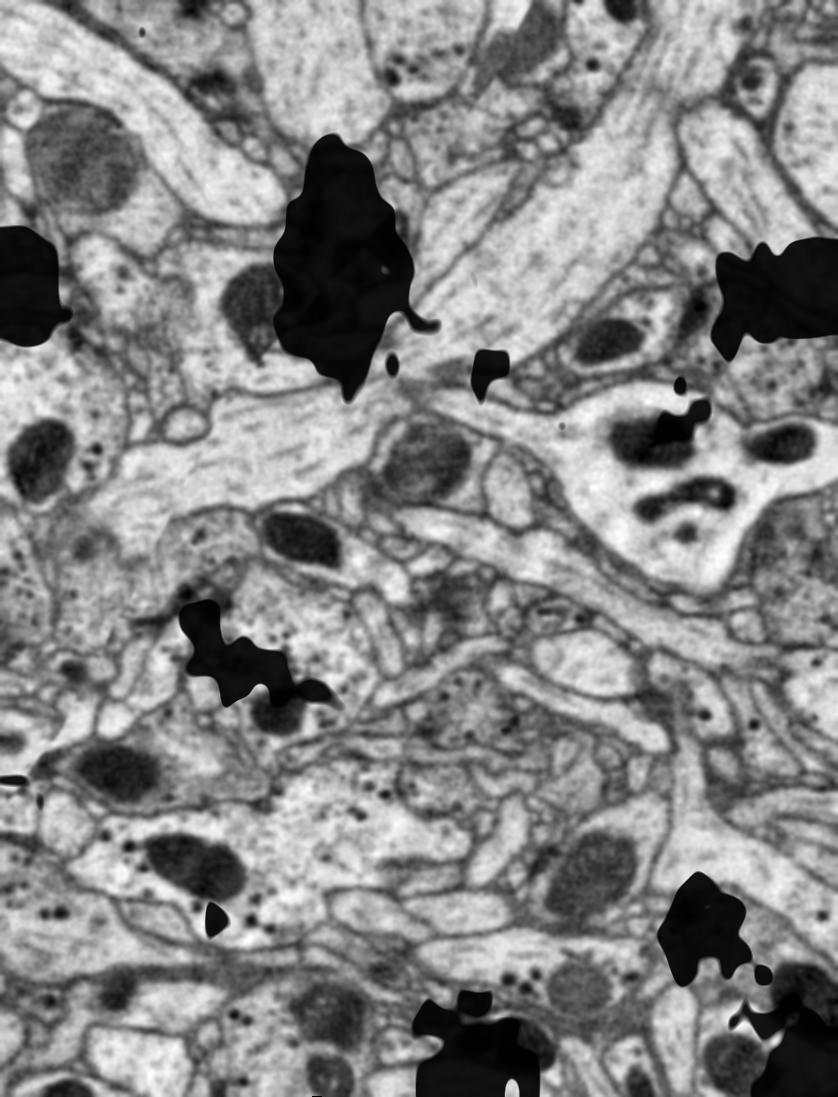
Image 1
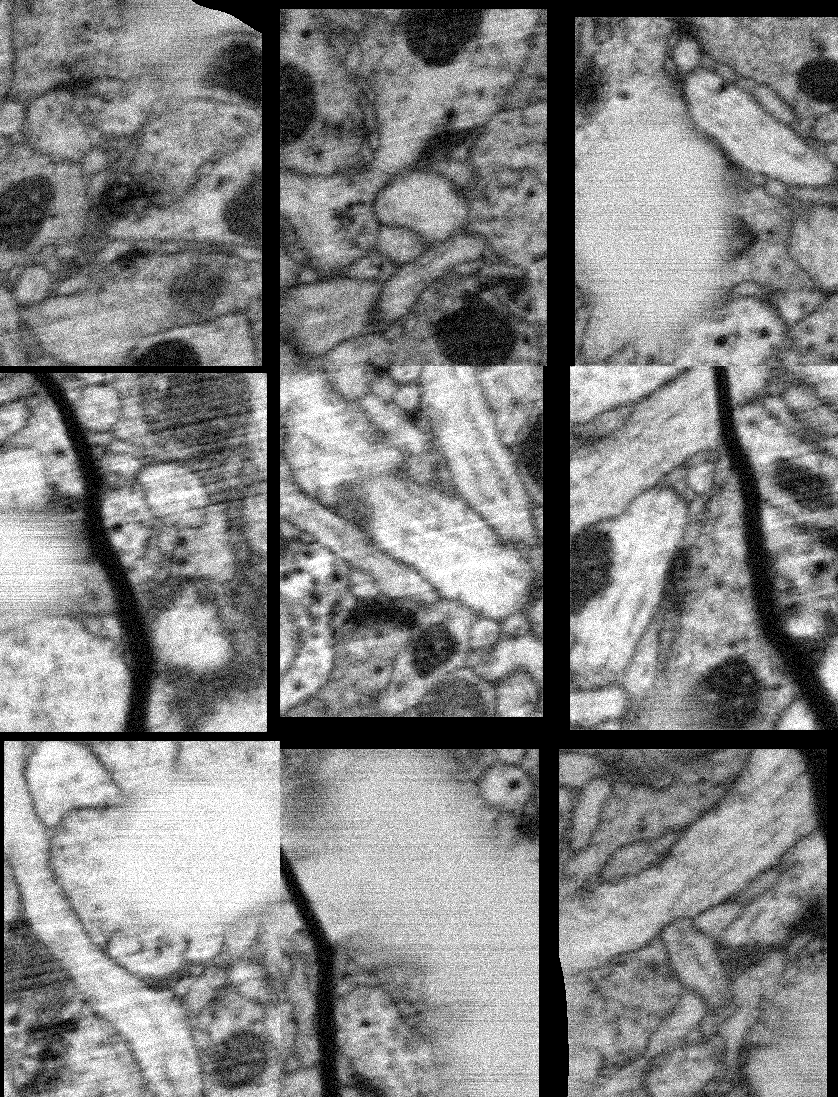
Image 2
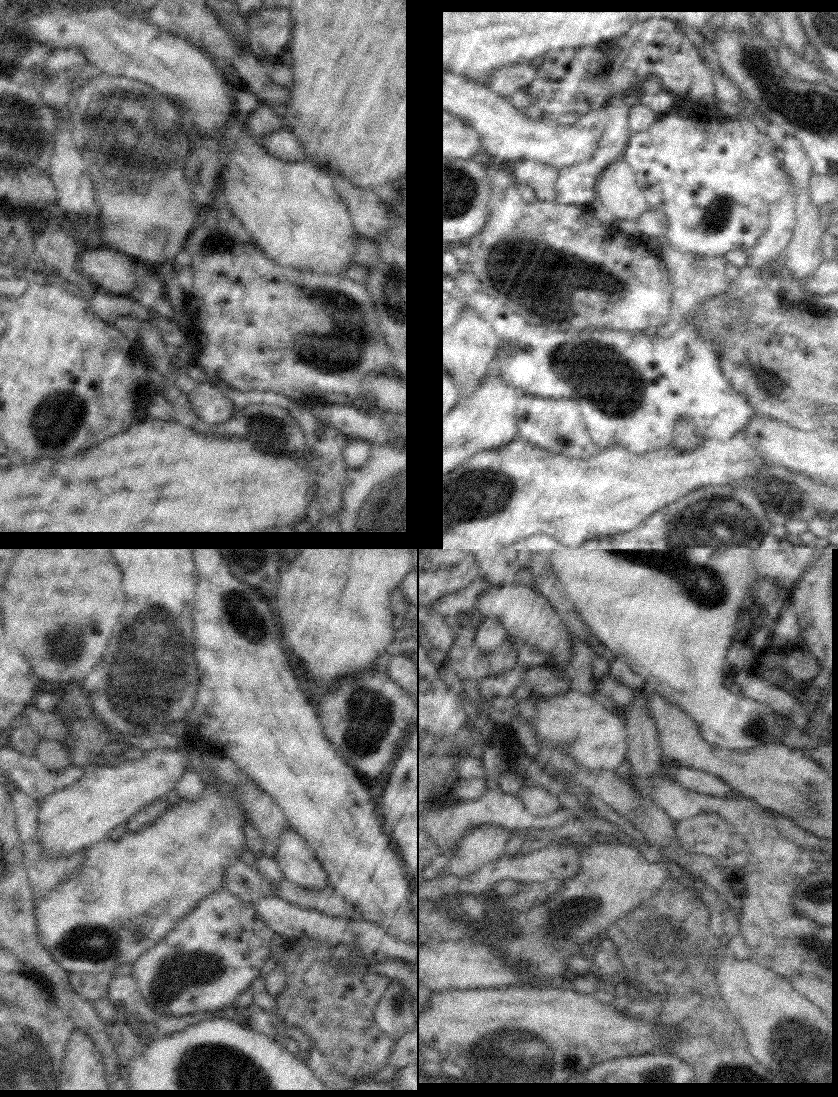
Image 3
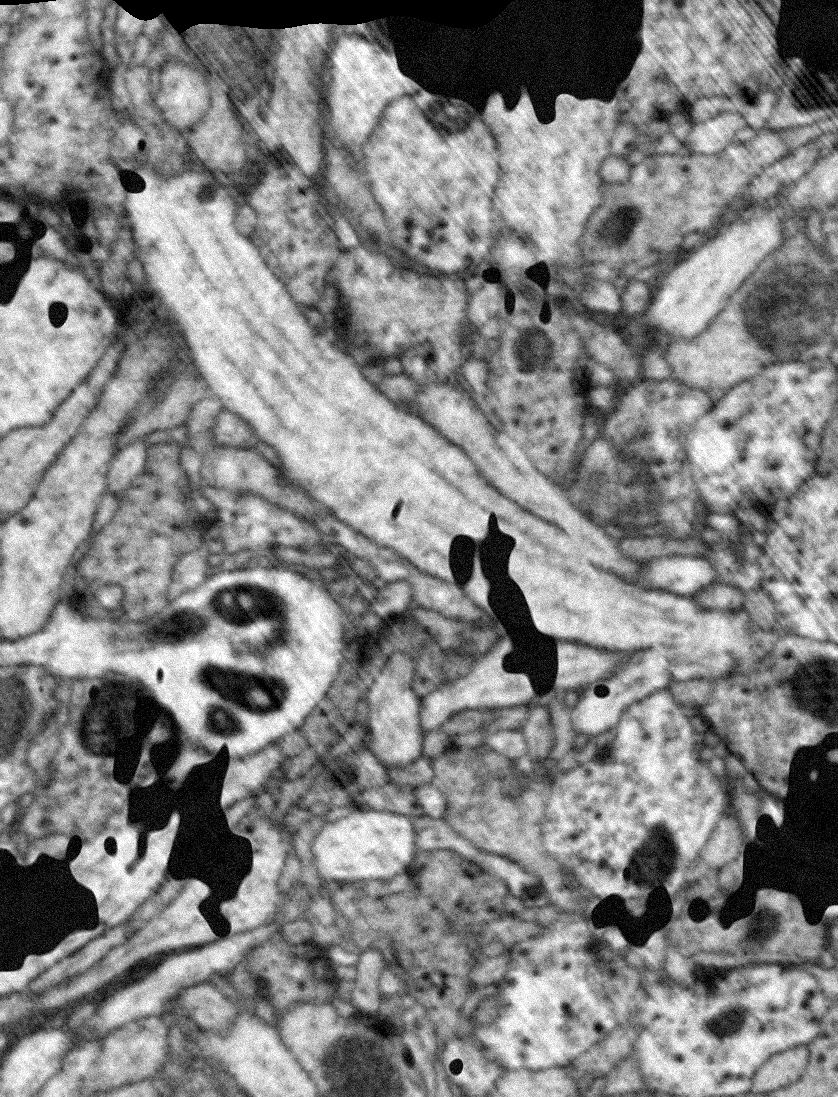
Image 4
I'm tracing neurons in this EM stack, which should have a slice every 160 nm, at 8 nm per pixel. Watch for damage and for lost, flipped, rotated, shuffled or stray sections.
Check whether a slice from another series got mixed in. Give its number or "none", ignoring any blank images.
none

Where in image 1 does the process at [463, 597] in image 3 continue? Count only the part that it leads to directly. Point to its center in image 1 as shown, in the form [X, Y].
[437, 557]

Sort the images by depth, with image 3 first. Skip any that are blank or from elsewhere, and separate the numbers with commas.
3, 1, 4, 2

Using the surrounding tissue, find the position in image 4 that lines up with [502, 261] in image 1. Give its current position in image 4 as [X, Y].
[387, 438]

